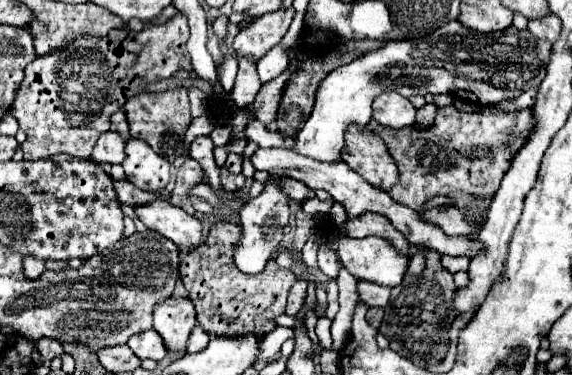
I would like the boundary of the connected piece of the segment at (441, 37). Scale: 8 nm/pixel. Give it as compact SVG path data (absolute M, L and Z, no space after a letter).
M458 20L436 28L424 38L386 42L382 48L366 52L350 64L332 70L322 80L312 116L296 134L294 152L322 162L338 162L342 154L342 130L350 124L368 126L374 98L388 90L404 98L416 94L450 94L480 106L514 100L524 90L540 86L546 74L546 62L550 60L550 46L550 42L532 36L528 30L518 30L516 26L482 34L462 26Z

